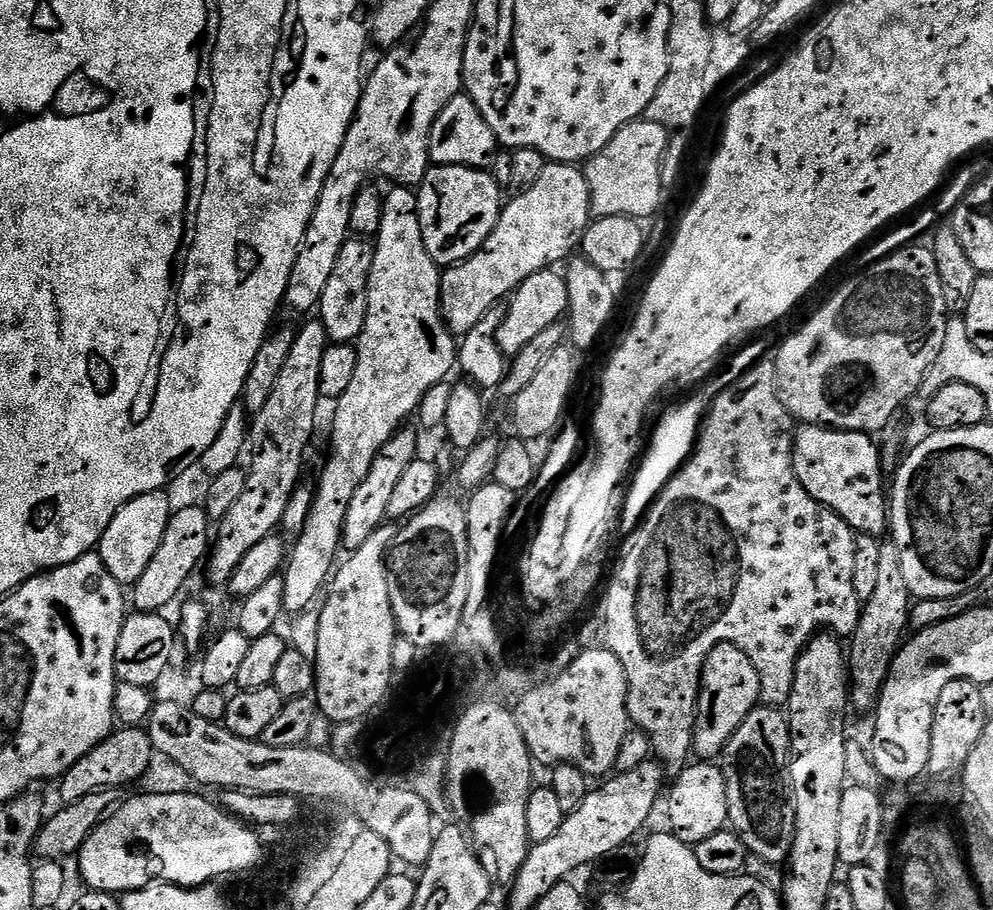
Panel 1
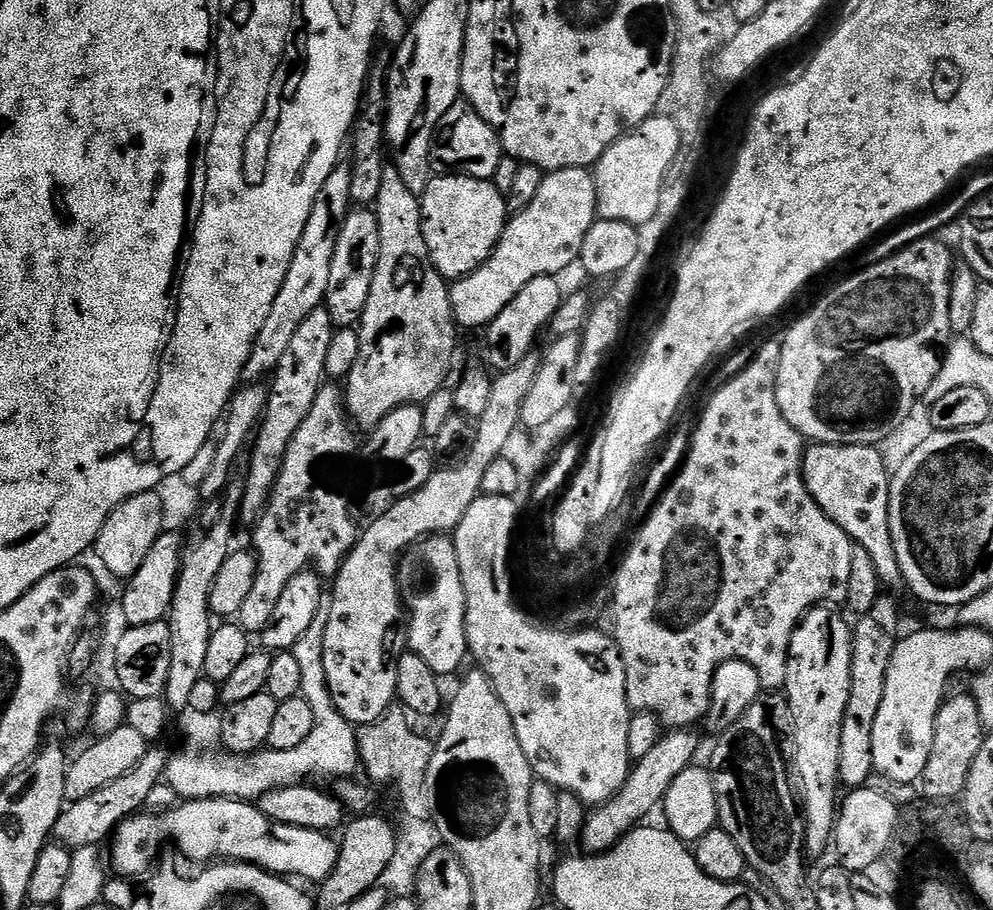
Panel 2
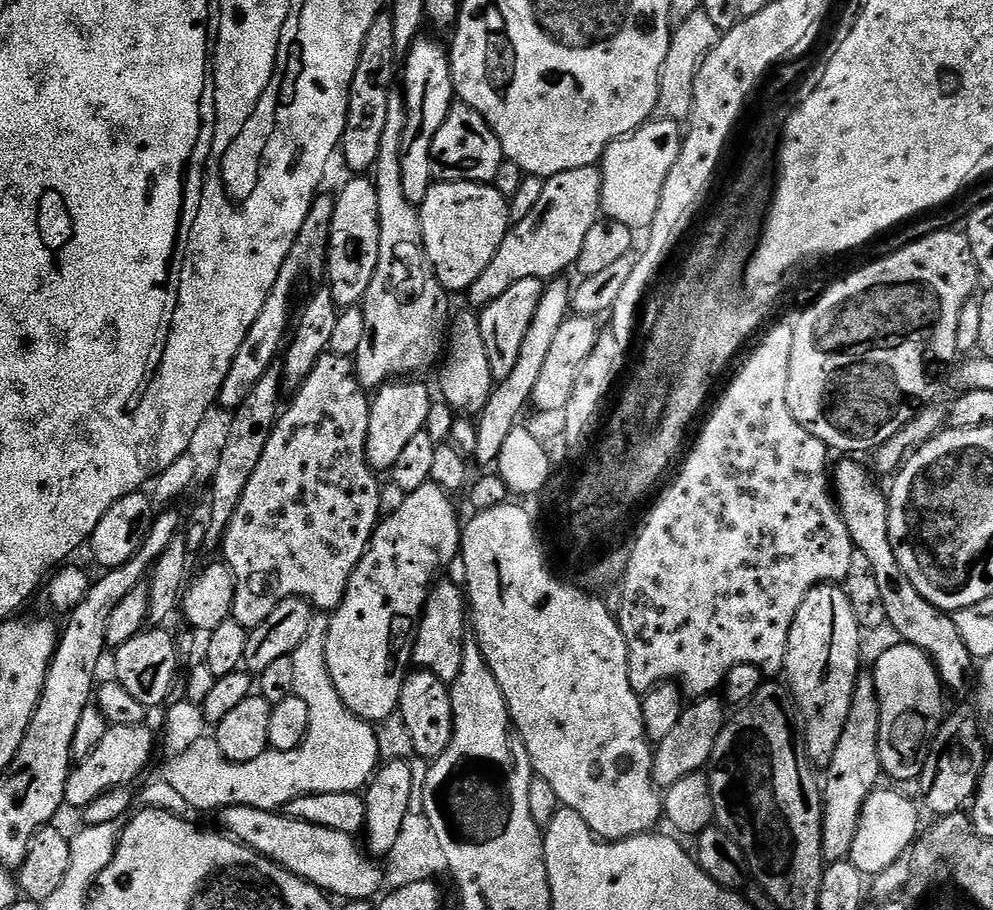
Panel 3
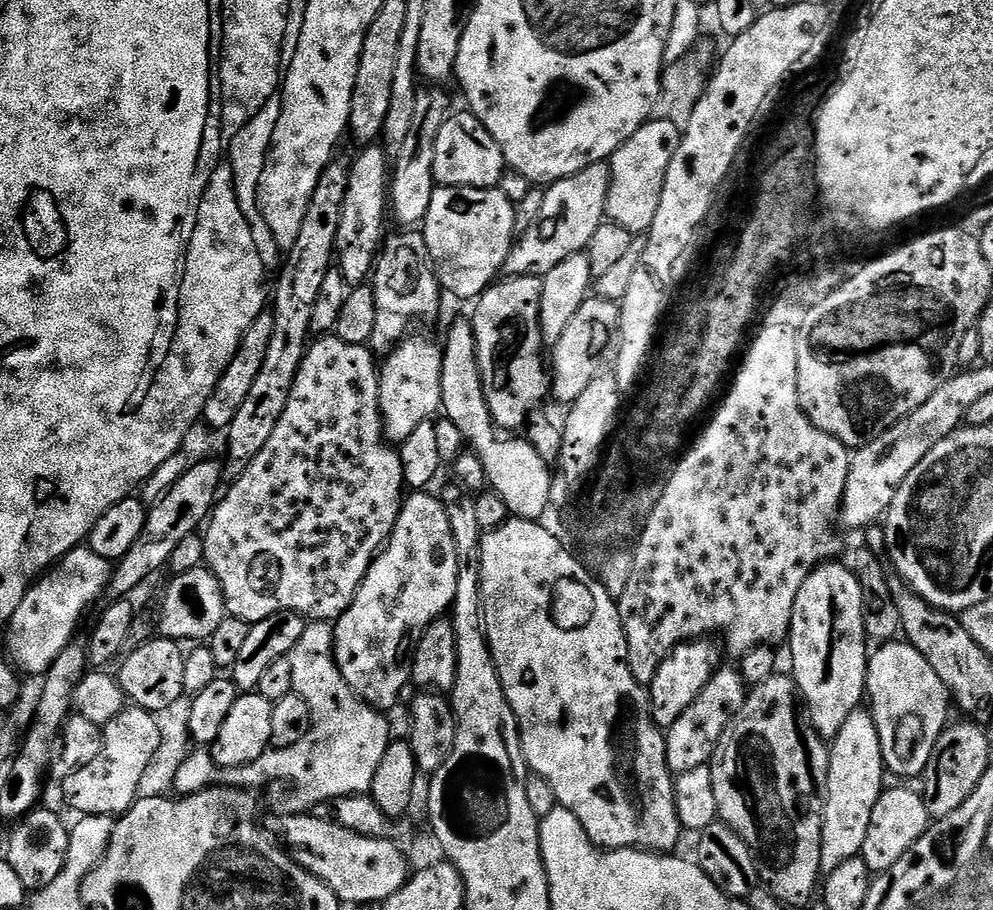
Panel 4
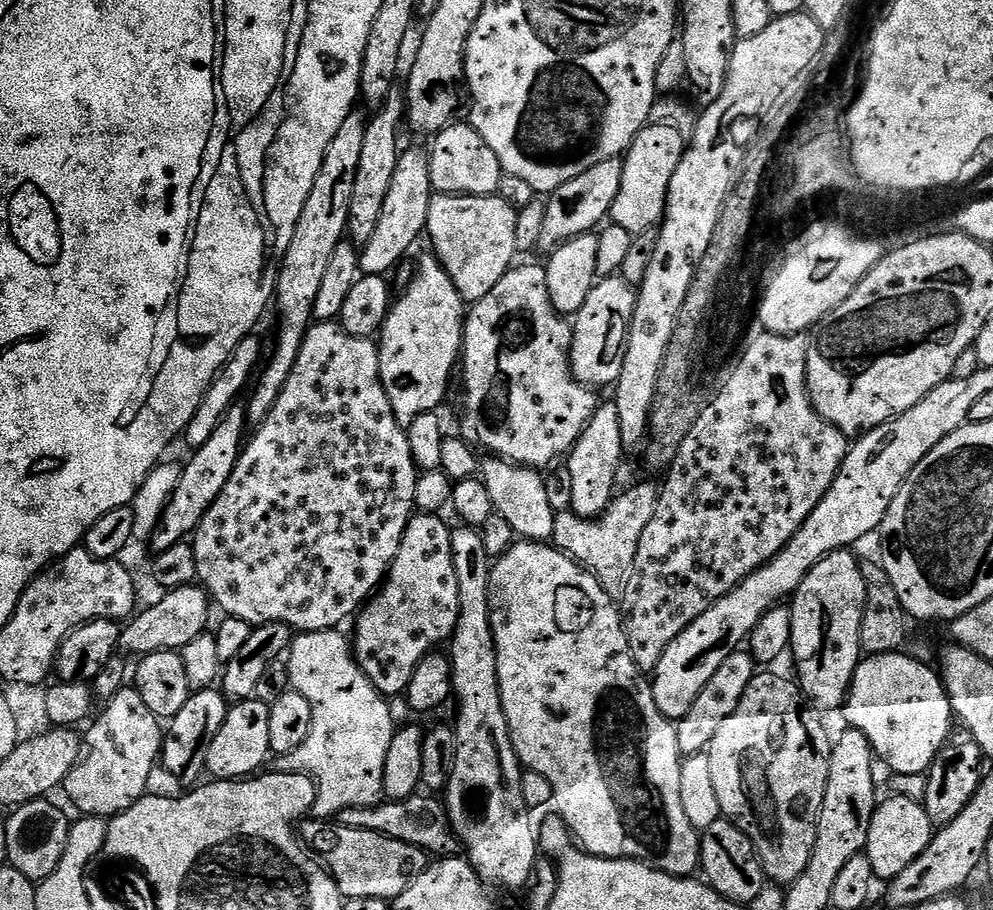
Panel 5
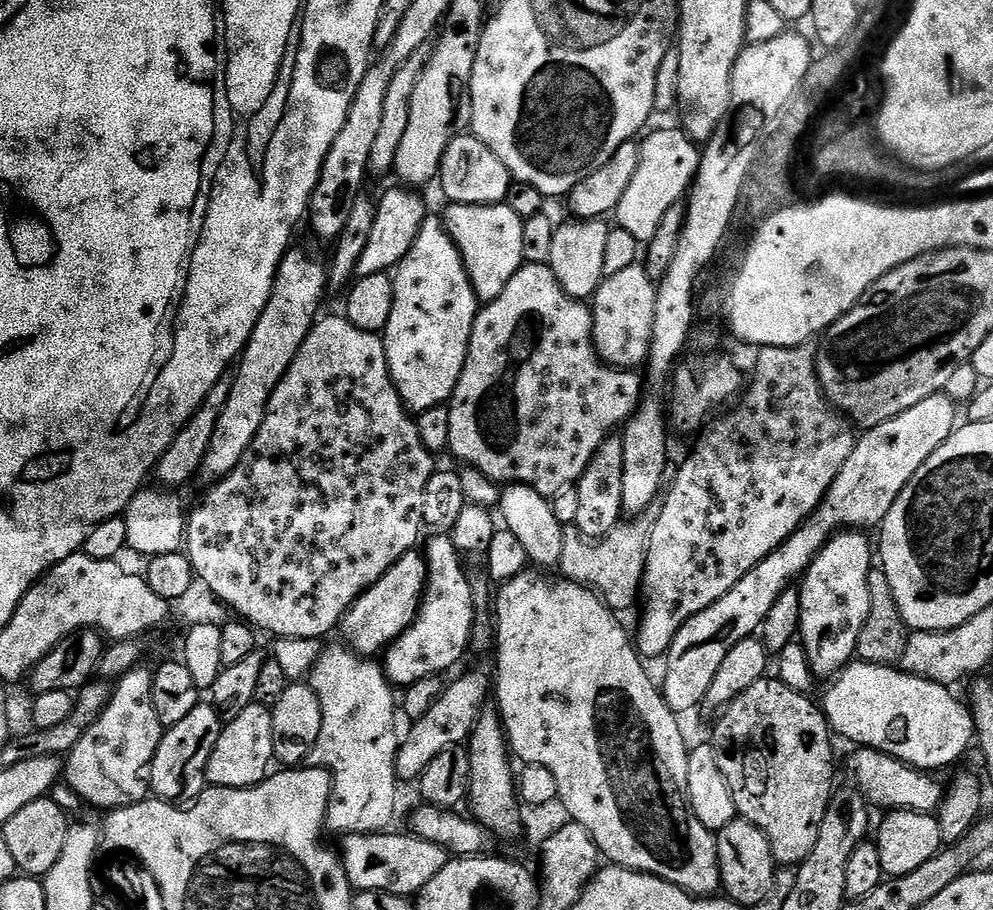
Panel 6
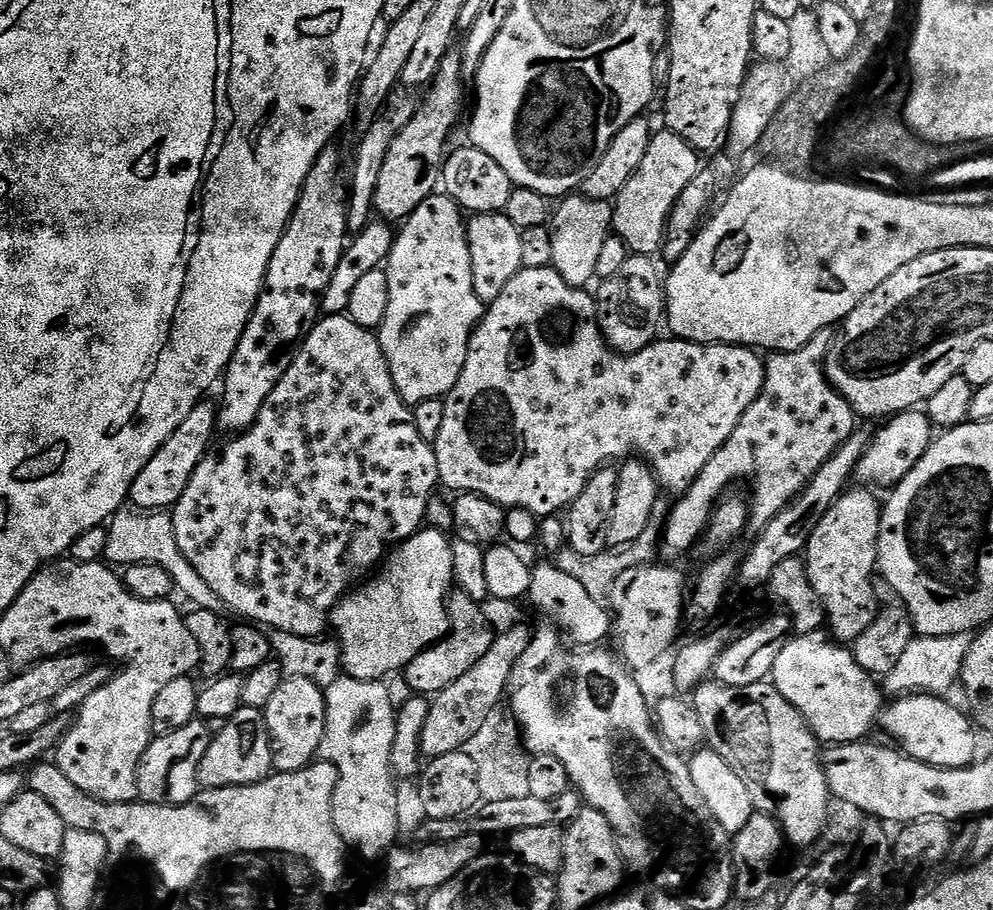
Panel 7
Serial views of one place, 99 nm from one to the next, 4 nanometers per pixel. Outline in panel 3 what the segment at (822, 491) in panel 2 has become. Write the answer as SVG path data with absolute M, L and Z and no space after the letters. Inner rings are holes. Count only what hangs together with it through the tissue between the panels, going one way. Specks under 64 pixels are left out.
M844 458L840 465L834 468L834 499L840 509L840 517L846 522L846 526L850 530L850 538L852 543L856 545L857 552L866 554L866 558L870 558L870 566L874 566L874 575L878 581L878 587L882 594L882 606L886 606L886 621L897 632L899 639L906 644L912 644L915 648L921 648L923 652L928 653L932 657L933 663L936 665L940 679L945 689L960 692L968 683L974 680L974 657L970 654L970 650L966 646L966 642L962 642L962 634L958 634L958 626L954 626L951 615L944 609L934 606L926 598L922 598L922 594L918 594L918 590L914 586L914 582L910 582L910 578L906 578L906 574L902 570L902 566L898 566L898 558L894 558L894 546L890 546L890 522L888 521L888 496L882 489L876 485L877 477L864 464L859 464L859 459Z

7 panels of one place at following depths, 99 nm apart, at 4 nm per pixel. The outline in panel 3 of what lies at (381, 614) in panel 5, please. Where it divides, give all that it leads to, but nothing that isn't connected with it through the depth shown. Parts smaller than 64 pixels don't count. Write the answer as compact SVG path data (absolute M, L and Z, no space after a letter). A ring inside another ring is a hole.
M431 482L422 485L418 490L407 493L403 497L404 501L393 510L392 513L385 515L380 523L376 525L376 532L372 535L372 540L368 544L366 554L358 562L354 574L350 574L350 582L346 586L346 594L342 602L331 613L328 621L328 637L326 638L326 666L330 670L330 678L346 706L358 718L369 722L381 722L391 715L398 712L400 707L400 695L402 694L402 682L410 671L412 664L412 648L416 644L416 629L420 627L420 618L424 614L424 607L428 601L428 593L434 587L432 575L440 572L443 568L448 568L452 564L452 559L457 559L460 550L460 537L462 535L462 520L456 517L456 508L452 505L453 497L449 493L443 492L436 484Z

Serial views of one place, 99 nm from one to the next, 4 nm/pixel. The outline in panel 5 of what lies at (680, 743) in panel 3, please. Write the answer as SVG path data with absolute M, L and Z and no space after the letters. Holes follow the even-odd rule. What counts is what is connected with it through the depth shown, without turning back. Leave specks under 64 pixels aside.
M737 650L722 662L722 666L714 673L714 678L706 682L702 694L694 698L694 706L690 706L690 714L686 714L684 719L676 724L678 734L678 746L685 757L696 756L699 752L707 752L710 742L714 742L714 734L722 727L722 722L738 710L738 702L746 694L746 686L758 674L758 665L752 658L751 652L747 650Z

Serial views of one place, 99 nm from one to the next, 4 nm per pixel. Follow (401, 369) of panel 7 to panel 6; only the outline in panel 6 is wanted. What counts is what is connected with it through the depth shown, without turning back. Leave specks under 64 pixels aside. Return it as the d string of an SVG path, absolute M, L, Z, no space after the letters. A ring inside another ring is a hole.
M425 215L422 226L418 230L418 238L414 238L414 246L410 246L410 250L406 254L406 258L402 258L402 262L397 264L392 276L392 285L394 286L394 310L390 310L390 322L386 322L382 333L384 349L386 350L386 358L388 359L388 369L392 375L394 386L398 390L400 400L404 403L409 413L419 414L430 410L431 408L439 408L447 405L452 399L454 390L458 386L458 378L462 374L462 370L466 366L466 358L468 357L468 339L472 336L472 327L476 321L476 313L478 311L478 301L476 292L472 289L472 283L468 277L466 266L460 257L460 251L450 238L448 229L445 228L443 219L439 215Z

